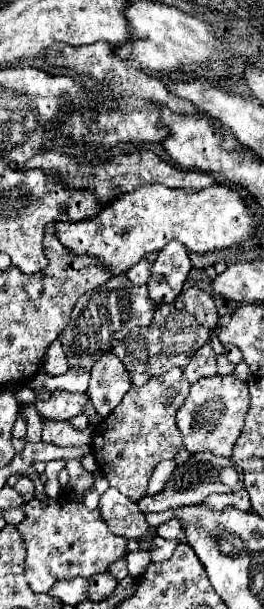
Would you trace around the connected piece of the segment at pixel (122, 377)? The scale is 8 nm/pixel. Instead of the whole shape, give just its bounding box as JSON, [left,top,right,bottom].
[87,353,133,417]

